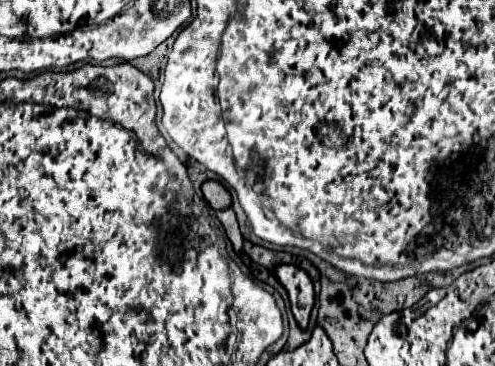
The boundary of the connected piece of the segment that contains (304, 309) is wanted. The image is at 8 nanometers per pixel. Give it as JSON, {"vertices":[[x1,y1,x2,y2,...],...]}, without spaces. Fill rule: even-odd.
{"vertices":[[278,265,274,269,274,277,288,291,290,309,292,309,300,329,306,329,308,319,310,319,310,311,314,305,312,279,298,265]]}

